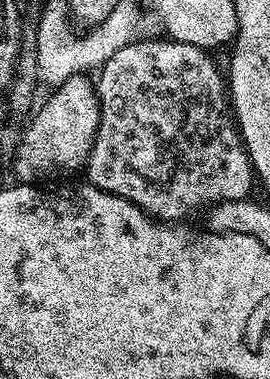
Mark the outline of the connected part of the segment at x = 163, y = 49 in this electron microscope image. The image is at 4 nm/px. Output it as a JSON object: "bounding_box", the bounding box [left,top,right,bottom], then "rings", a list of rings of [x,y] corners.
{"bounding_box":[86,38,254,222],"rings":[[[141,38],[136,43],[128,44],[118,50],[116,54],[103,64],[99,69],[100,77],[94,80],[96,96],[100,106],[100,121],[97,126],[96,140],[90,150],[86,165],[87,183],[93,184],[98,190],[112,192],[115,196],[121,196],[148,213],[149,216],[160,222],[180,222],[183,216],[188,216],[192,208],[207,209],[213,204],[221,204],[224,200],[249,199],[248,192],[254,188],[254,173],[248,152],[244,149],[244,143],[240,141],[240,130],[230,111],[230,93],[226,87],[226,76],[220,68],[211,60],[209,53],[203,48],[187,45],[186,42],[176,41],[171,38],[164,40],[148,40]]]}

